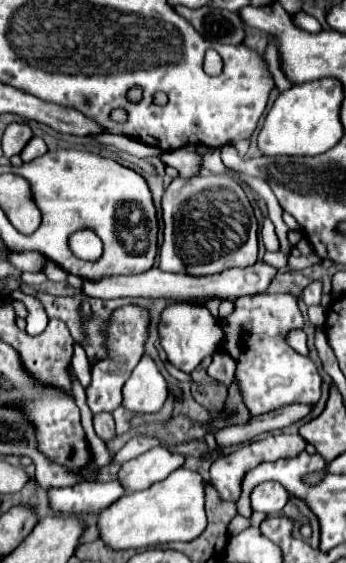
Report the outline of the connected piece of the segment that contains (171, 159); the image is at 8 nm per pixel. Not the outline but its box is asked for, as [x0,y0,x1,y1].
[161,148,201,178]

